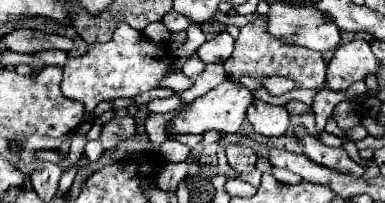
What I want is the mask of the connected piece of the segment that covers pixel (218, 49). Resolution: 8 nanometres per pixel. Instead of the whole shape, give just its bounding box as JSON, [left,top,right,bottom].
[198,32,234,64]

